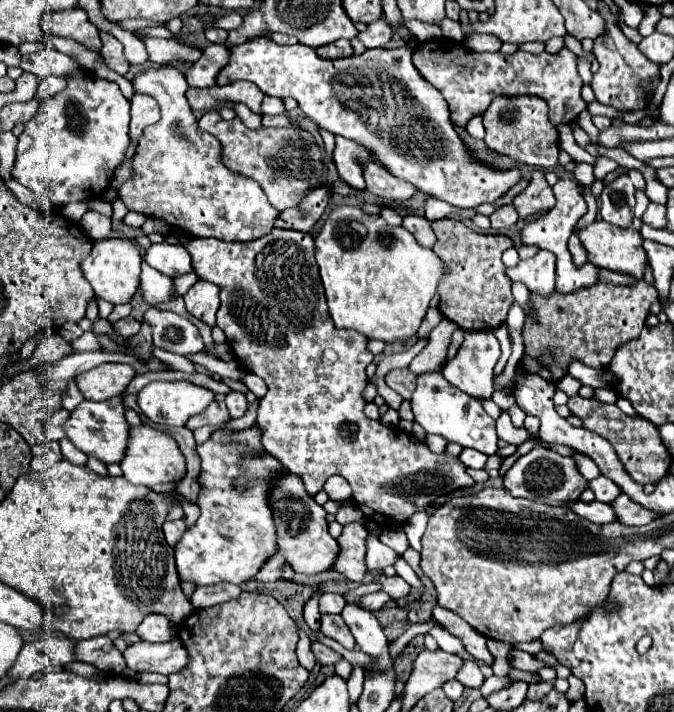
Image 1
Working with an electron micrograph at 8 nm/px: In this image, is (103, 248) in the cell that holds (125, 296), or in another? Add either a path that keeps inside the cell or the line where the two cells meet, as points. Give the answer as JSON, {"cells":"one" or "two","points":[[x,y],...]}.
{"cells":"one","points":[[102,267]]}

